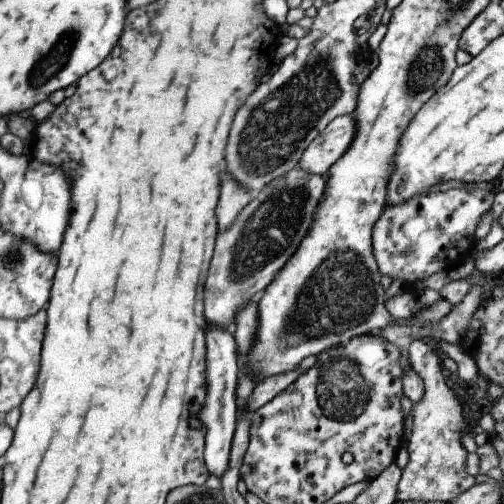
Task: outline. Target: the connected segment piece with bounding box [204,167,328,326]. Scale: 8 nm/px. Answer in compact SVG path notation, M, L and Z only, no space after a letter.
M300 167L294 168L264 186L244 206L244 212L240 212L234 228L216 238L214 258L204 284L204 308L208 322L230 326L234 322L236 308L250 300L256 292L262 292L280 274L308 234L316 208L324 196L326 180L328 173L324 176L308 175Z

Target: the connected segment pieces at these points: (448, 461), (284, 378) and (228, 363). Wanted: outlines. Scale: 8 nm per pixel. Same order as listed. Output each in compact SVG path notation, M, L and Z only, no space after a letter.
M422 339L412 340L408 349L409 362L424 381L424 398L420 402L413 404L410 424L411 429L410 440L407 444L409 460L407 466L403 469L403 473L397 488L397 500L422 500L422 502L446 502L458 498L460 494L468 492L476 484L477 478L468 474L466 466L467 450L462 446L462 436L466 434L466 422L464 422L464 414L462 407L456 399L454 393L446 384L446 377L442 374L442 365L437 350L432 348L429 343L425 343Z
M314 356L306 358L296 370L290 370L290 372L284 372L284 374L278 374L274 378L266 378L266 380L257 383L252 396L248 398L248 412L258 410L263 404L272 400L276 394L283 392L289 384L292 384L298 378L298 374L308 370L312 364L314 364Z
M210 326L206 332L206 348L208 348L208 362L206 362L206 378L208 378L208 398L206 408L202 408L202 420L206 424L206 452L204 460L208 466L209 474L220 476L228 470L228 458L232 448L235 433L236 413L238 402L236 401L236 380L238 380L238 352L232 334L226 328Z

